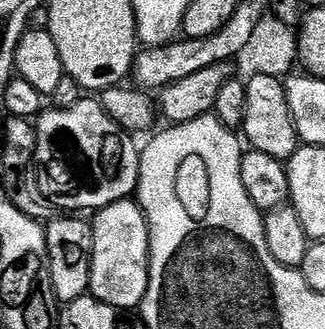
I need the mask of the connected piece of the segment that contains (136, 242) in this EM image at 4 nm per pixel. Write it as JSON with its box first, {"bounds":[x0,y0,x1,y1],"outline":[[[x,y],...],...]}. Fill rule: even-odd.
{"bounds":[88,201,152,312],"outline":[[[139,201],[115,202],[95,211],[91,219],[92,271],[88,285],[91,297],[110,304],[117,312],[135,311],[142,304],[150,284],[152,231]]]}

